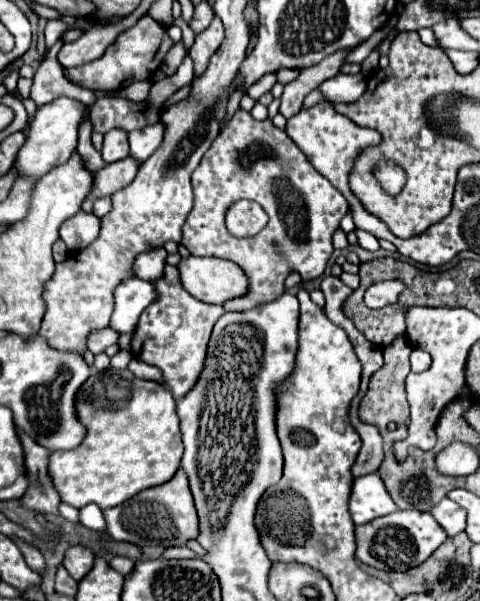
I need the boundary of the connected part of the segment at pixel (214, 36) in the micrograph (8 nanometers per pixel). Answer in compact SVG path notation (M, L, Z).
M214 16L210 26L202 34L196 36L196 42L190 50L190 58L194 62L194 76L196 78L206 72L208 62L210 62L212 54L220 48L222 40L224 40L224 26L222 26L222 20L218 16Z

